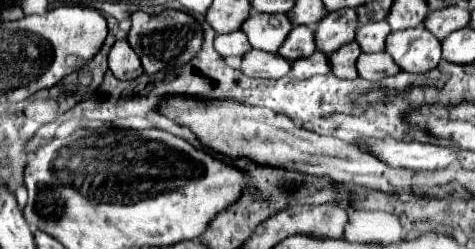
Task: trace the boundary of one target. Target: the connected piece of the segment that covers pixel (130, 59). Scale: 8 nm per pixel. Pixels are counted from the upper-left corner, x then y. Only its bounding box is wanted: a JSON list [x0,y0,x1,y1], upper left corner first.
[109,39,143,81]

